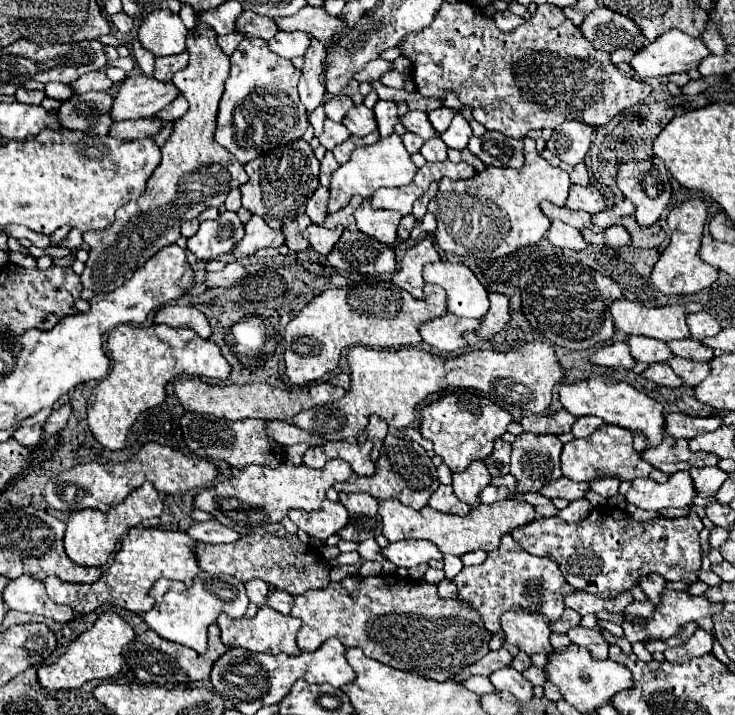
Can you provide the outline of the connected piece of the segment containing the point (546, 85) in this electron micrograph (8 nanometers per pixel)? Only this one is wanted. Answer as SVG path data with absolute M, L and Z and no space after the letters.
M446 1L430 27L426 27L422 33L414 33L414 37L406 39L406 45L398 47L408 59L414 61L412 75L418 93L424 97L444 99L446 81L446 89L456 91L460 103L472 109L472 115L480 125L484 125L488 131L500 131L506 137L524 137L530 129L556 129L564 121L602 127L620 111L642 103L654 91L654 87L646 81L622 75L620 69L610 61L610 53L596 49L556 5L540 5L536 15L526 19L516 31L502 33L494 25L492 17L486 17L478 7L464 1Z

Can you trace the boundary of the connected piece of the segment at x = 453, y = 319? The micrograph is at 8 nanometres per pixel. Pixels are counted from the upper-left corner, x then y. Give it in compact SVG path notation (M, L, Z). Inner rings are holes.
M446 313L446 317L436 317L434 321L422 325L420 333L430 347L446 355L458 355L468 349L468 343L464 341L464 333L476 329L480 329L478 319L462 319L452 313Z

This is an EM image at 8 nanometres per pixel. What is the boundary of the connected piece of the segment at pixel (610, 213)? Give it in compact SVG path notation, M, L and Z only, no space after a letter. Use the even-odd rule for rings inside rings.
M620 203L620 205L614 205L598 215L592 217L592 223L600 229L606 229L606 227L612 227L612 225L618 225L622 221L624 215L632 215L632 203Z

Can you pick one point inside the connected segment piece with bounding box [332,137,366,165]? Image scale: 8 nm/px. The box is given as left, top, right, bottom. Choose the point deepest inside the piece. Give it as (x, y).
(342, 153)

